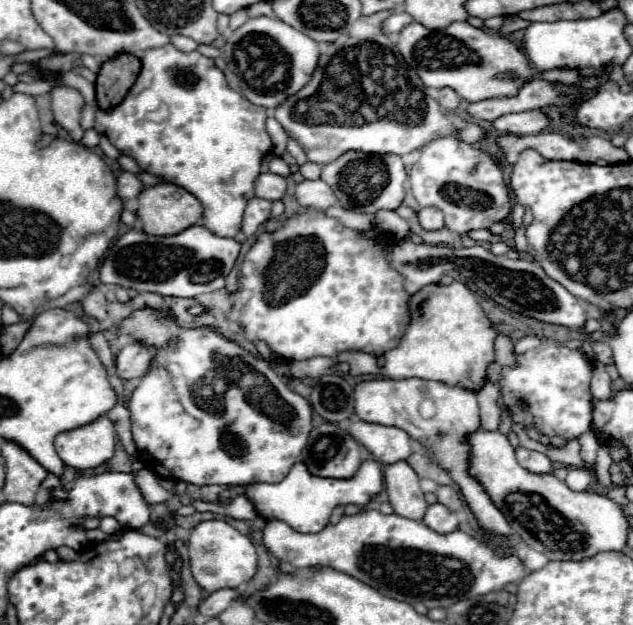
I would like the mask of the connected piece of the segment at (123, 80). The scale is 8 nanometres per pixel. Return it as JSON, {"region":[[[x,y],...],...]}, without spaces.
{"region":[[[126,52],[104,62],[96,80],[98,106],[108,110],[118,102],[122,102],[130,86],[136,82],[140,68],[142,68],[142,62],[134,54],[126,54]]]}

